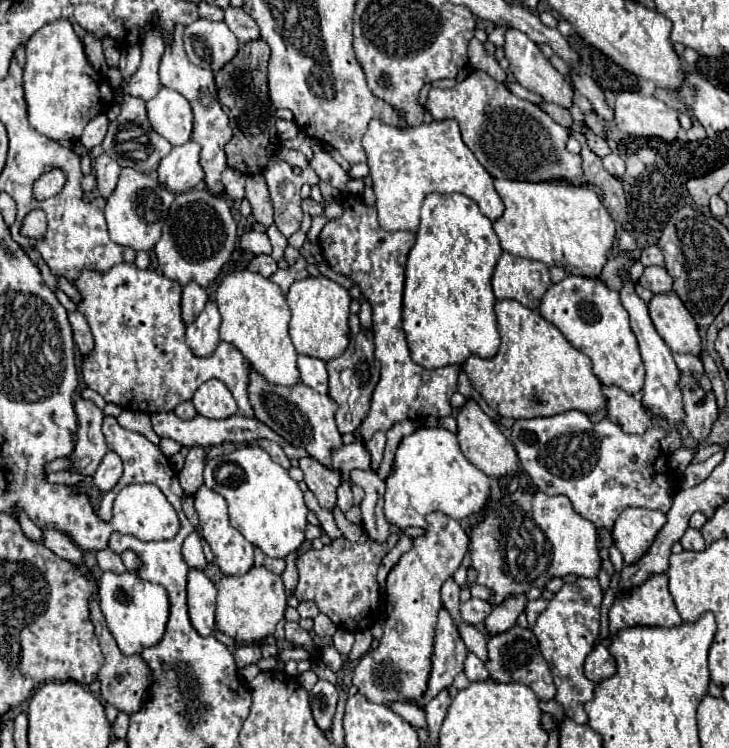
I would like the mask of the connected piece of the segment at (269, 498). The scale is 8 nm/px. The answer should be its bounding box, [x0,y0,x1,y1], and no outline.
[205,446,307,558]

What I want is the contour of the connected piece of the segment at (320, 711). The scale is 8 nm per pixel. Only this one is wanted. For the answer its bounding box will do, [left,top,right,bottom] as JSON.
[309,680,337,732]

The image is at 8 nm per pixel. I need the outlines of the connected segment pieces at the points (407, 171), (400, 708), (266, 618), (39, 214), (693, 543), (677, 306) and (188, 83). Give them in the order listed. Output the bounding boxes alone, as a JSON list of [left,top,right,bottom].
[[363,120,505,232],[391,702,427,730],[215,566,287,648],[21,210,47,240],[681,528,707,550],[649,292,703,356],[159,26,231,196]]

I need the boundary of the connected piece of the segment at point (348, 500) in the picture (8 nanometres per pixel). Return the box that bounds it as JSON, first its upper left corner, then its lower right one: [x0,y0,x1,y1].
[337,482,353,512]

